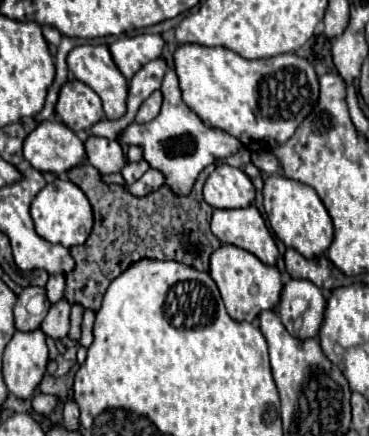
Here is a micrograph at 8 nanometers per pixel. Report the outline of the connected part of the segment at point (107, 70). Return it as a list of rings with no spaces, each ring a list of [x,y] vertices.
[[[107,45],[73,47],[67,55],[67,67],[77,81],[83,81],[99,95],[107,119],[119,119],[119,115],[123,115],[123,111],[127,109],[127,79],[123,79],[121,71],[115,67]]]

